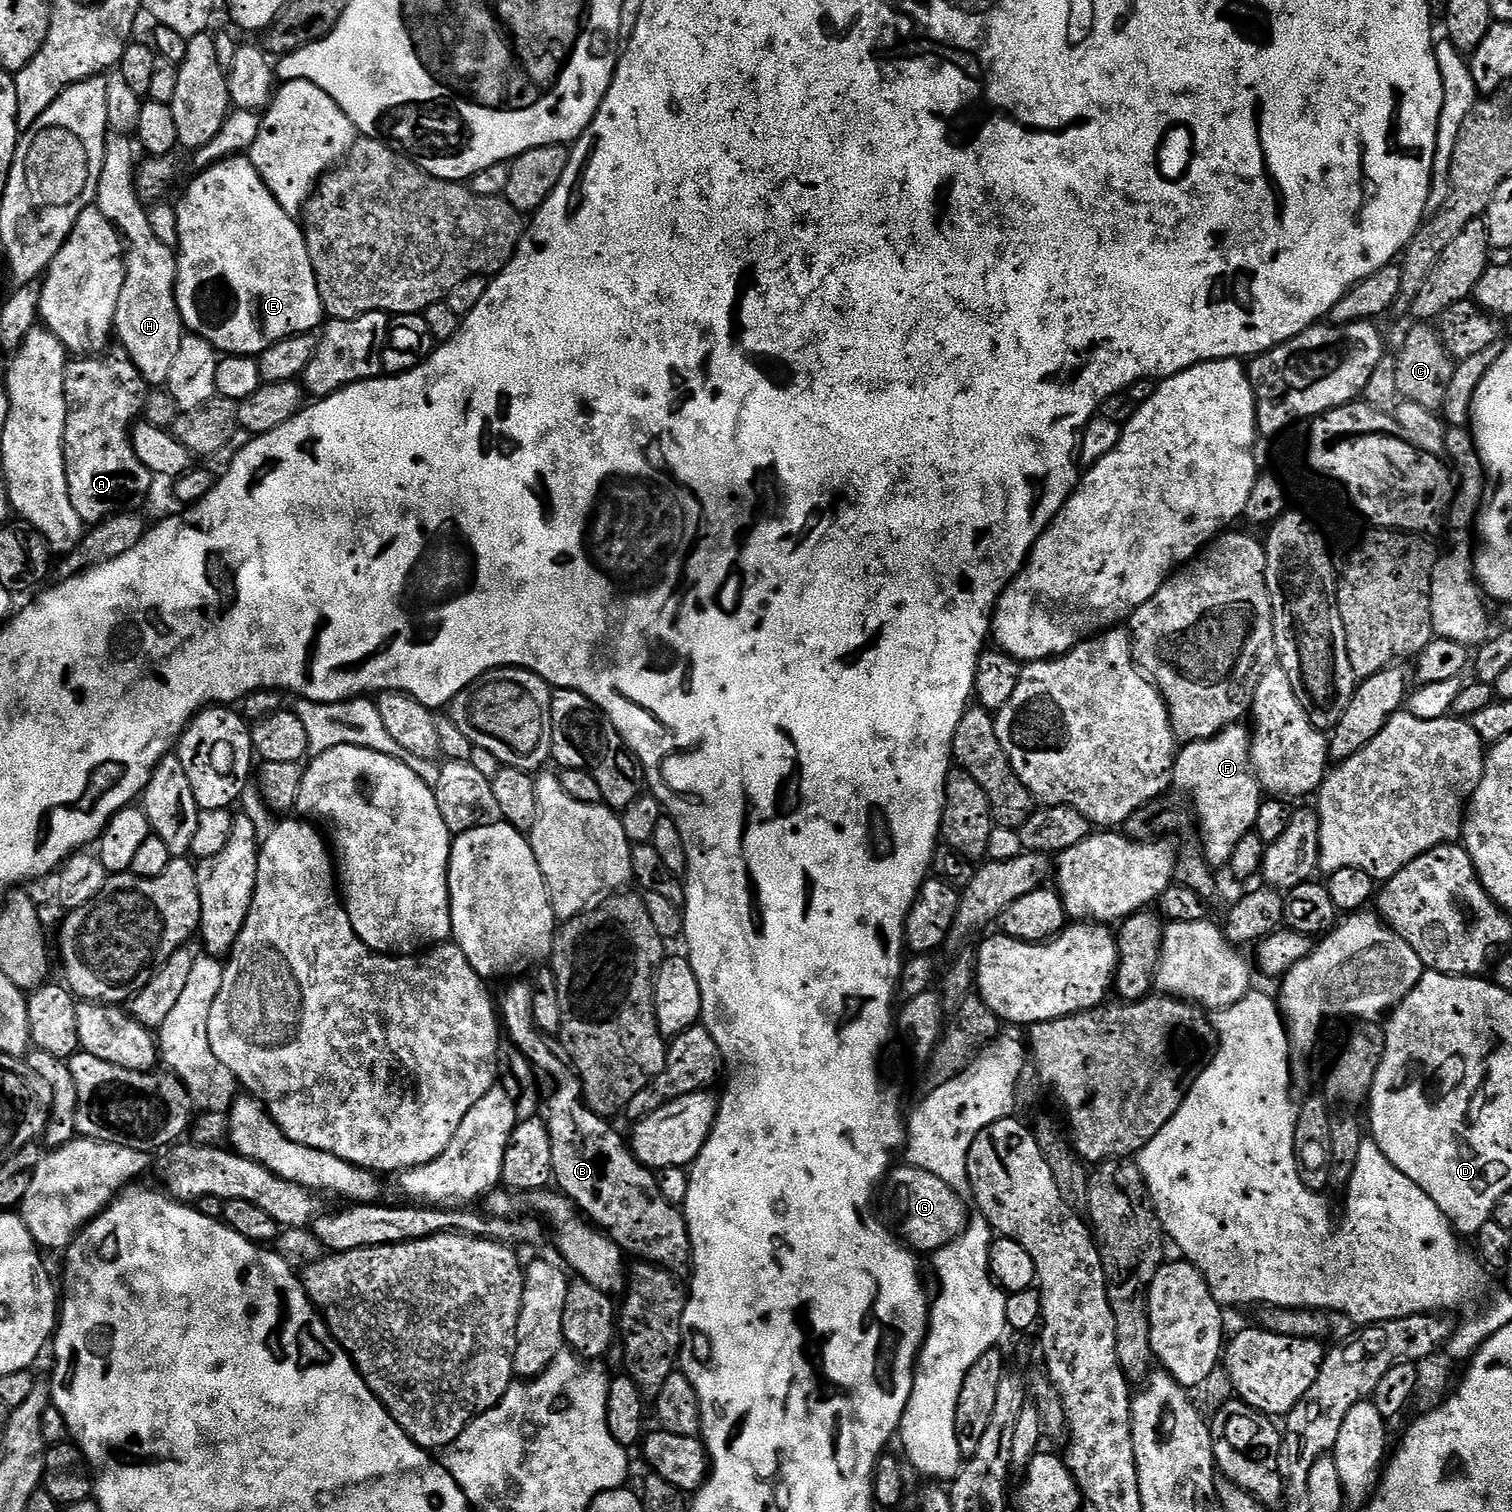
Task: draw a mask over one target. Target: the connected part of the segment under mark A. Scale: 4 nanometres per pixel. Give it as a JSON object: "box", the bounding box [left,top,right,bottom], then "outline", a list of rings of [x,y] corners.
{"box":[64,350,154,526],"outline":[[[123,350],[69,359],[64,368],[64,397],[66,398],[66,430],[64,431],[64,465],[70,502],[84,519],[85,525],[95,526],[112,516],[136,514],[152,488],[154,477],[138,458],[132,445],[132,426],[144,414],[150,385],[144,381],[138,366]]]}

